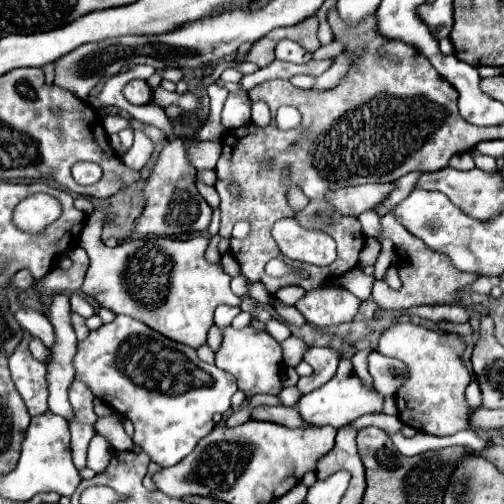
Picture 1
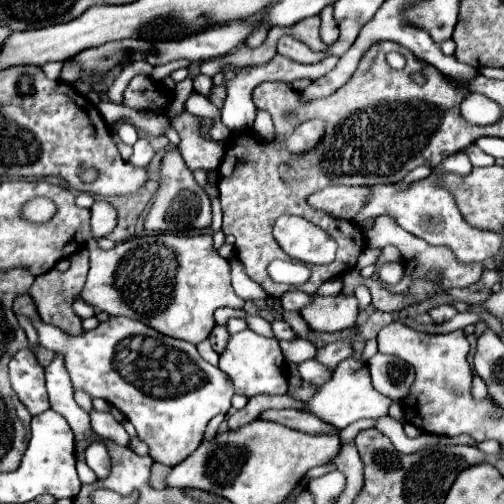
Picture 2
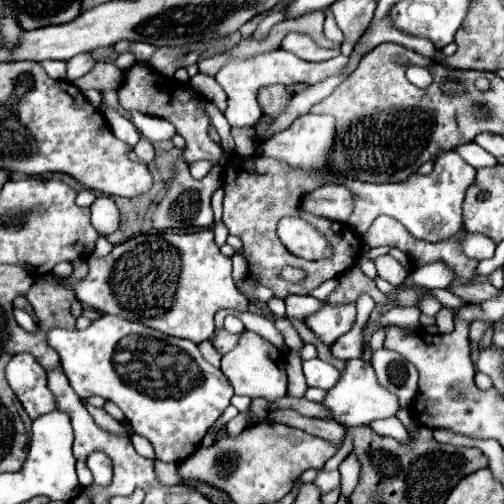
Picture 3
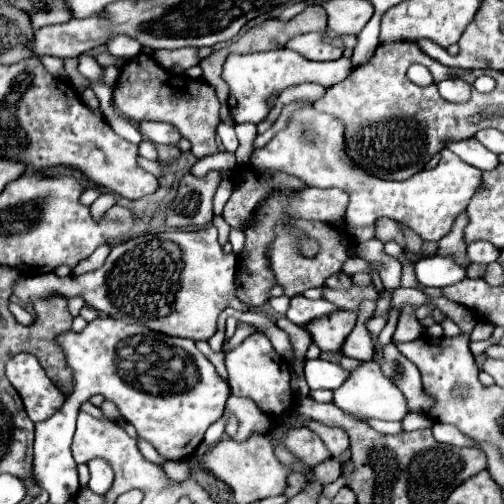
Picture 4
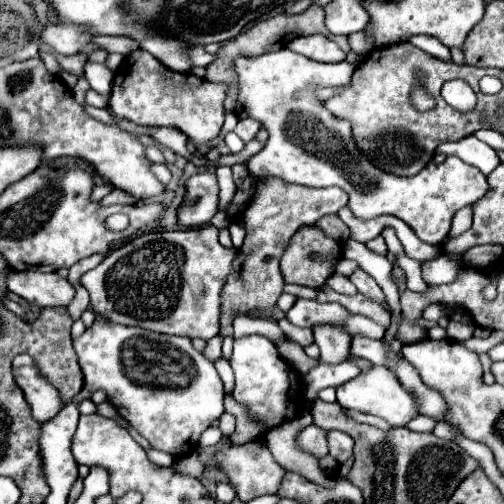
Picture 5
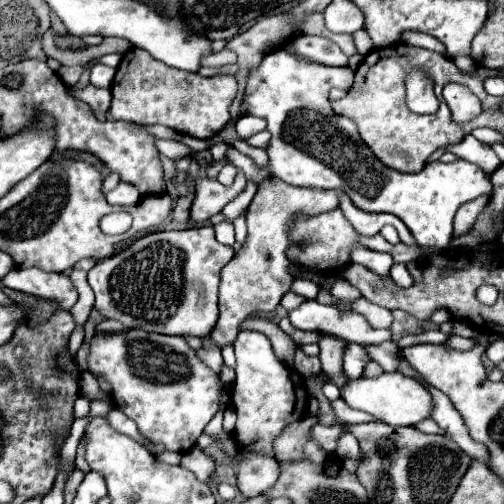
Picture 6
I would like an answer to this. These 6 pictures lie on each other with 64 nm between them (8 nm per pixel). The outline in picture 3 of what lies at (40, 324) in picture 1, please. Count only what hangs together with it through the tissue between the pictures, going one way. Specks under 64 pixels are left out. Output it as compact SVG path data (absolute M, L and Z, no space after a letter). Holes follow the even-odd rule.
M102 316L94 320L86 330L50 330L48 344L60 354L62 368L80 400L86 400L90 396L104 396L106 400L112 400L124 412L134 432L150 440L156 458L164 462L178 464L196 452L208 428L218 420L234 396L228 378L222 374L222 370L214 368L202 358L194 342L166 336L140 322L128 322L118 316Z

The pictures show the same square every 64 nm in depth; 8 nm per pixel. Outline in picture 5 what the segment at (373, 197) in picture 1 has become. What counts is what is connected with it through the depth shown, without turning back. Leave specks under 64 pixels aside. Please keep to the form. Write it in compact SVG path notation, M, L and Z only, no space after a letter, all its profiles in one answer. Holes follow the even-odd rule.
M264 178L256 186L256 194L250 206L244 210L246 238L238 250L232 272L222 288L222 316L220 316L220 336L232 336L232 322L238 314L248 314L250 310L272 308L284 290L284 276L280 276L280 252L284 244L292 238L292 232L302 224L314 224L326 214L336 214L348 196L340 188L308 188L286 184L280 178Z

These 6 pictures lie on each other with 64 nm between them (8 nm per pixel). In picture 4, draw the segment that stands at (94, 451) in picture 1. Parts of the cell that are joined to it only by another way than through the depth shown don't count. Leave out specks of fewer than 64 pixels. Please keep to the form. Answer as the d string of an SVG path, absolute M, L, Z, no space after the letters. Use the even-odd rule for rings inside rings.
M90 460L88 468L90 468L88 488L96 494L106 494L108 488L112 486L112 480L114 480L112 468L108 468L108 464L104 460Z

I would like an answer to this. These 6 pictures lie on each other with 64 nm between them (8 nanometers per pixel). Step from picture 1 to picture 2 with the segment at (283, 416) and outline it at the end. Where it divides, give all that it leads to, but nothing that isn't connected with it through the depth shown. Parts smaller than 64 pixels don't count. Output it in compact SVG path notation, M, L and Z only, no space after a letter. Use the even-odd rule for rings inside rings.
M266 410L262 414L262 420L270 420L270 422L278 422L284 424L288 428L294 430L302 430L308 434L338 434L336 428L332 428L330 424L324 424L324 420L318 420L318 416L312 416L308 412L300 412L300 410Z

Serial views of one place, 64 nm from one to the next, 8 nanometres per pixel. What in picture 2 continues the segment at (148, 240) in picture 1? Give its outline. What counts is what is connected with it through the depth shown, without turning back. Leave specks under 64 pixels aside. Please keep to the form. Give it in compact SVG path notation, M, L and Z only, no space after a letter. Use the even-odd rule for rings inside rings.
M106 200L98 202L100 204L90 208L90 272L80 292L84 302L110 316L128 316L132 320L140 320L164 336L180 338L192 344L200 344L210 336L216 308L244 308L244 300L236 296L230 284L230 262L214 250L210 234L148 234L120 242L112 250L100 250L96 238L113 231L117 224L117 212Z

